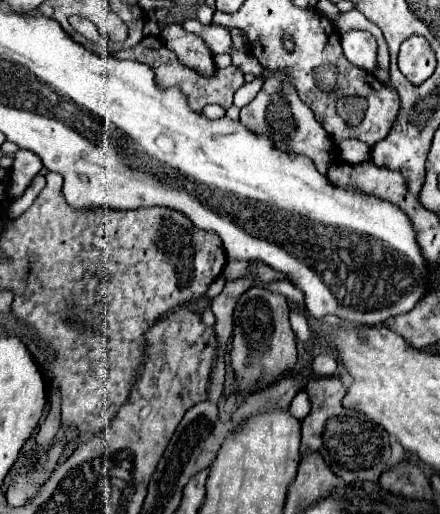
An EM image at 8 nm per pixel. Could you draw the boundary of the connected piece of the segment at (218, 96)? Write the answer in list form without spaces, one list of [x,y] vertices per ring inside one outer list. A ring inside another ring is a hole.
[[[148,36],[144,38],[136,48],[130,48],[130,50],[120,50],[116,52],[116,58],[130,58],[134,62],[144,62],[148,64],[154,74],[156,74],[156,86],[158,88],[180,88],[180,92],[186,96],[188,100],[188,106],[194,108],[194,110],[202,110],[206,104],[218,104],[222,106],[224,110],[228,110],[232,106],[232,96],[234,92],[244,84],[244,74],[236,68],[236,66],[228,66],[228,68],[218,68],[214,76],[206,78],[206,76],[200,76],[196,74],[194,70],[182,66],[176,58],[176,54],[172,54],[172,50],[168,50],[160,38],[154,38],[154,36]]]

